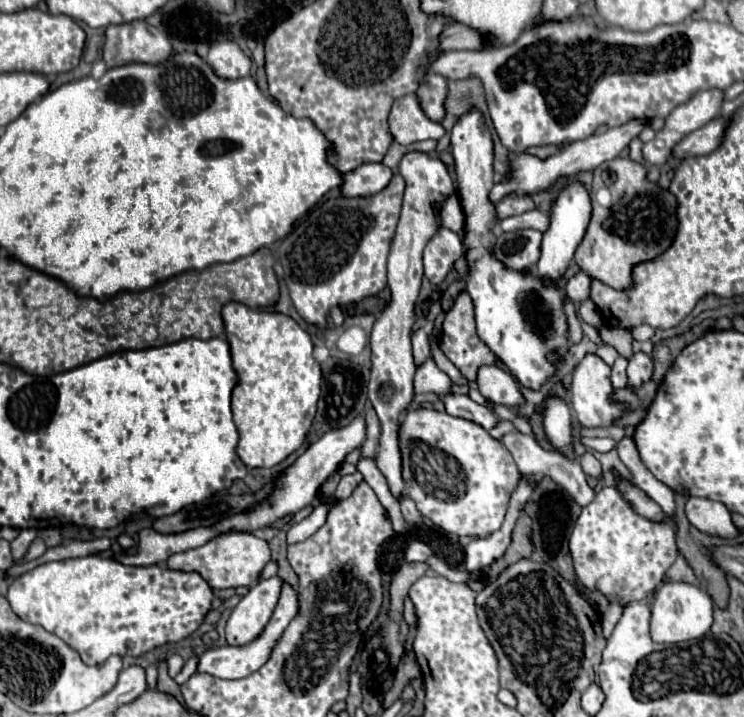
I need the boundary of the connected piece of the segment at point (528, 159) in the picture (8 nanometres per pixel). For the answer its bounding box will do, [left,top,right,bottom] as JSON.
[489,119,647,203]

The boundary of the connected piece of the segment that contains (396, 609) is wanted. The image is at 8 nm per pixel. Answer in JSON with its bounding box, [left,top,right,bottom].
[389,563,427,615]

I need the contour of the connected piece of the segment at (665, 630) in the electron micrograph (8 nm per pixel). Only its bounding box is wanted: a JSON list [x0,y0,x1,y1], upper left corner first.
[651,583,713,643]

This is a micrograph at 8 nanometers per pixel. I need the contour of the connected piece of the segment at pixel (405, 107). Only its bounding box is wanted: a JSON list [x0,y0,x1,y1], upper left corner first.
[389,93,445,145]

